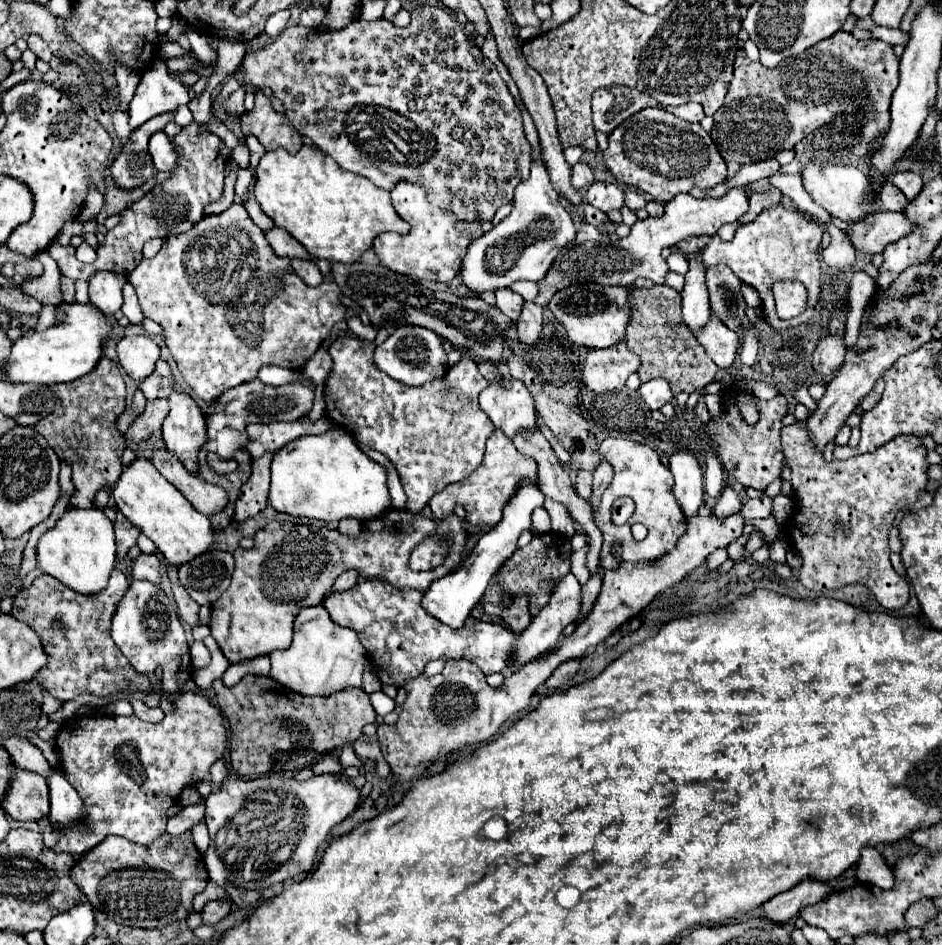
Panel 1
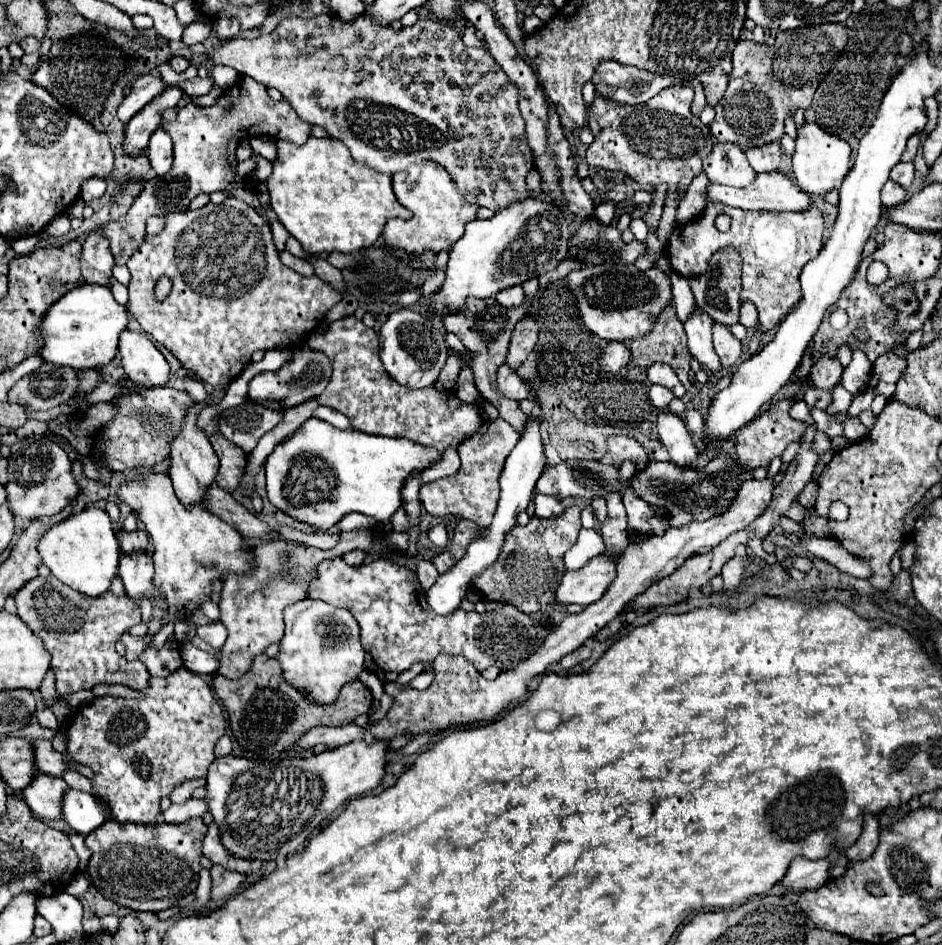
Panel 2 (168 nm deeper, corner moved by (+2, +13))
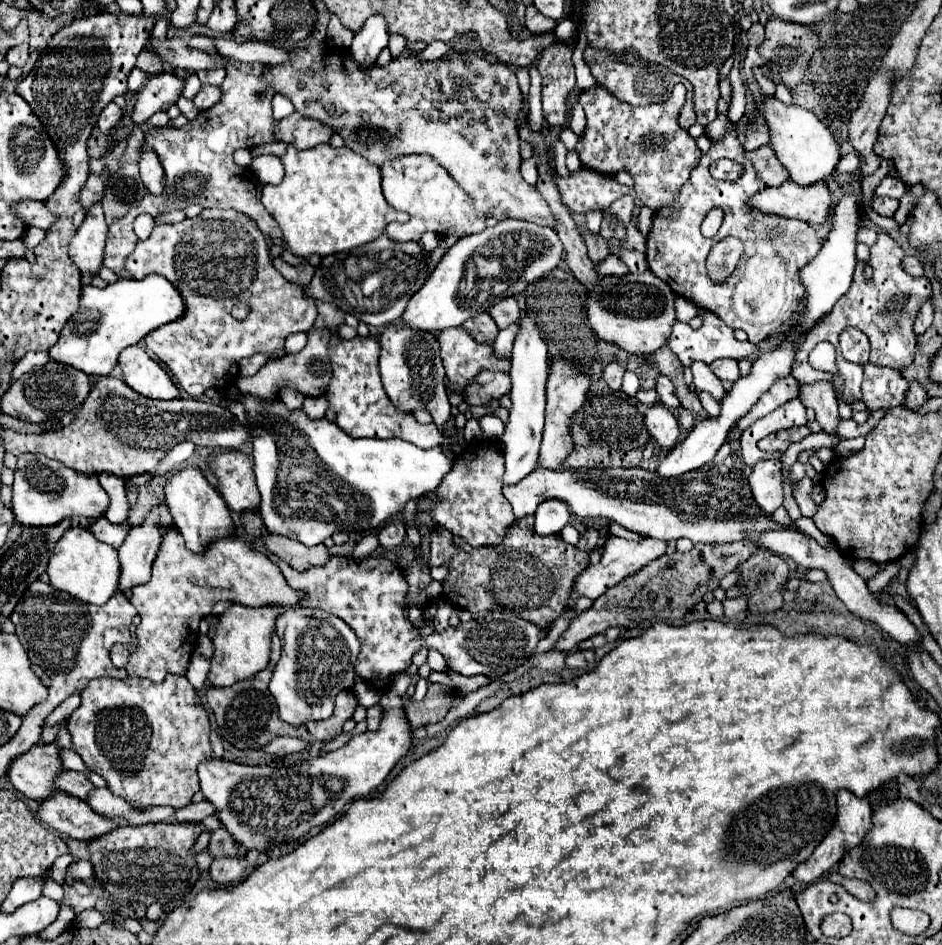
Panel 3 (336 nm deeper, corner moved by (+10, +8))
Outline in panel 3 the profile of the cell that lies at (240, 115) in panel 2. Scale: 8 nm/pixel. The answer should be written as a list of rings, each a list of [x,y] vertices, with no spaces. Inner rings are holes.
[[[242,63],[242,67],[230,65],[226,71],[228,73],[222,83],[222,99],[218,105],[206,111],[200,111],[194,121],[188,121],[180,129],[174,129],[174,127],[146,129],[144,133],[146,145],[150,145],[160,157],[160,163],[166,173],[166,187],[162,195],[146,193],[144,199],[138,203],[138,207],[128,211],[128,217],[110,225],[106,251],[104,251],[104,265],[112,269],[118,277],[128,277],[128,271],[124,269],[124,259],[134,251],[138,243],[132,223],[136,215],[140,213],[160,215],[164,211],[186,209],[192,203],[198,203],[202,207],[236,209],[248,215],[250,219],[254,219],[264,235],[282,237],[278,223],[262,207],[262,201],[260,201],[262,183],[256,179],[256,175],[248,167],[244,169],[236,165],[232,159],[232,153],[240,147],[252,149],[252,147],[274,143],[274,141],[284,141],[288,145],[294,145],[296,149],[312,149],[318,143],[328,143],[334,131],[322,125],[320,121],[304,117],[300,113],[292,113],[290,117],[280,121],[274,119],[272,105],[270,105],[274,89],[264,85],[260,79],[262,63]]]

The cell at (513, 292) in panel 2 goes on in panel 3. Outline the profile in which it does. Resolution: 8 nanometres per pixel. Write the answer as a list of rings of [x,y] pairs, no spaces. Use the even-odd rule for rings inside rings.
[[[502,299],[502,303],[496,303],[494,307],[490,307],[488,313],[492,315],[492,319],[496,321],[496,325],[500,329],[504,329],[510,323],[514,323],[514,321],[520,319],[520,311],[518,311],[516,299]]]

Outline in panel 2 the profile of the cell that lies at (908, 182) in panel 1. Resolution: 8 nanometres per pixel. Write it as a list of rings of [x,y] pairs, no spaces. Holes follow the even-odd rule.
[[[900,162],[892,168],[890,180],[894,180],[896,184],[900,184],[902,188],[910,188],[912,180],[914,180],[914,164],[912,162]]]

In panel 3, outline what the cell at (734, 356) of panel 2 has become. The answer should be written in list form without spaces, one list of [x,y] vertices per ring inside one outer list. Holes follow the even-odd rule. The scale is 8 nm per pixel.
[[[718,359],[714,363],[710,363],[710,369],[714,371],[714,375],[718,379],[726,379],[726,381],[736,381],[740,377],[738,371],[738,361],[736,359]]]

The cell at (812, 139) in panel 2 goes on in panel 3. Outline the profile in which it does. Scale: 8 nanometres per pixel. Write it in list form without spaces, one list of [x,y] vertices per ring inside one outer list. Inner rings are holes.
[[[766,99],[764,109],[764,119],[770,127],[770,147],[774,149],[778,161],[788,169],[790,179],[802,187],[828,179],[840,159],[840,145],[828,127],[812,111],[796,105],[784,105],[778,99]]]

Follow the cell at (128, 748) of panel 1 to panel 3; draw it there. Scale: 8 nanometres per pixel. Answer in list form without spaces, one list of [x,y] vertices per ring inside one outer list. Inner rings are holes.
[[[166,675],[162,683],[152,683],[140,677],[94,679],[82,691],[82,703],[70,715],[68,731],[72,735],[72,749],[82,757],[84,765],[102,775],[108,789],[136,809],[156,805],[170,805],[178,809],[188,805],[192,795],[200,791],[196,767],[202,761],[212,759],[208,741],[210,719],[186,675]]]

